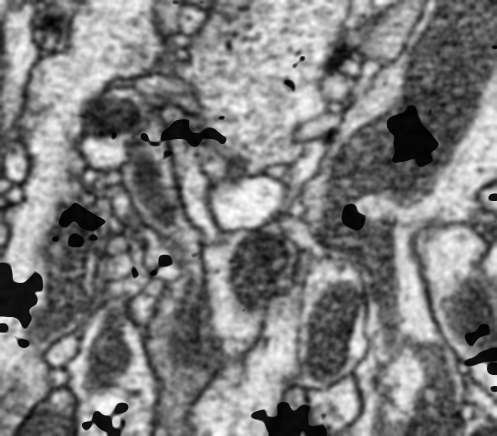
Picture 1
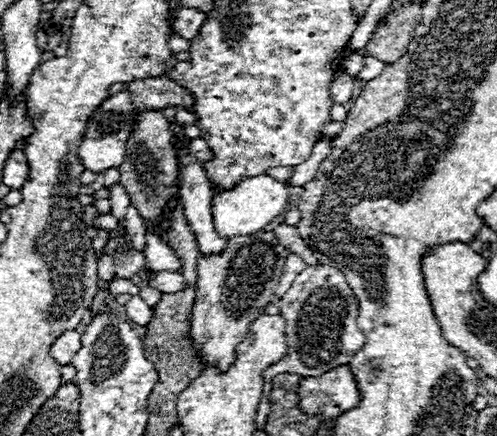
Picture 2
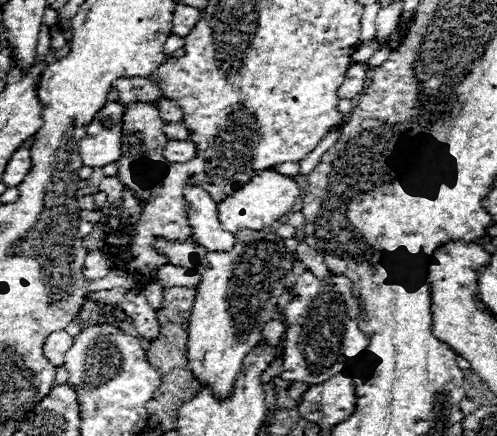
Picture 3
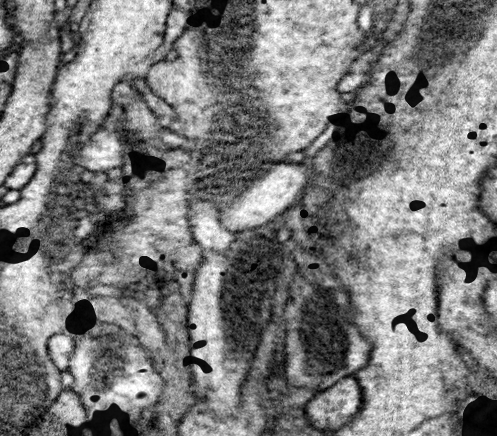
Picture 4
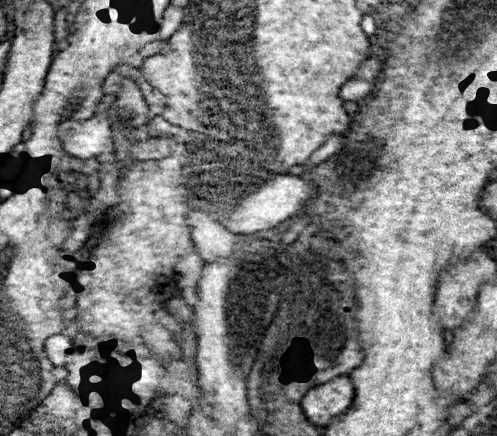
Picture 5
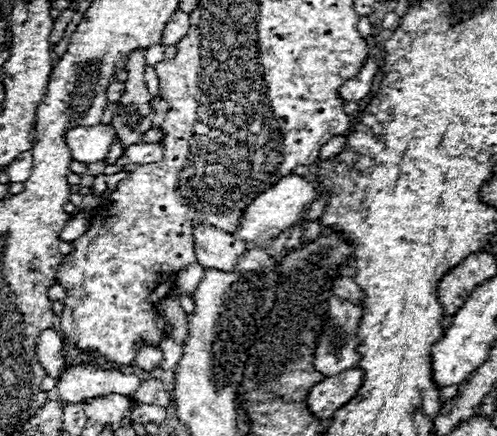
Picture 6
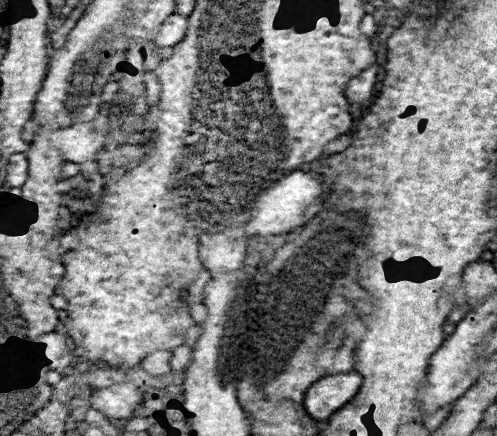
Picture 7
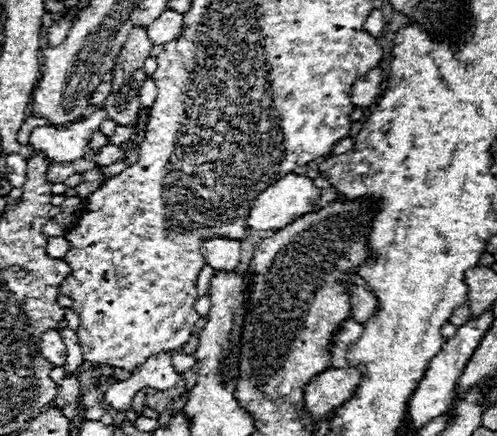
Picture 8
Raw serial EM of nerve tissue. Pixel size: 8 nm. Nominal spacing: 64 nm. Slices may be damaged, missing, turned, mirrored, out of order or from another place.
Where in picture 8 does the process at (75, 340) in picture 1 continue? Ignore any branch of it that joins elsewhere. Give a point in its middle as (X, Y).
(54, 347)

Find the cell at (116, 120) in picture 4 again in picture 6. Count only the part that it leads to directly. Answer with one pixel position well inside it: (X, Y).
(90, 144)

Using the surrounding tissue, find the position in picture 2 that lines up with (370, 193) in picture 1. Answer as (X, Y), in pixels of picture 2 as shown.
(367, 201)

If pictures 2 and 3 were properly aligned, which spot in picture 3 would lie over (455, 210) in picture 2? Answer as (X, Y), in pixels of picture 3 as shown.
(455, 206)

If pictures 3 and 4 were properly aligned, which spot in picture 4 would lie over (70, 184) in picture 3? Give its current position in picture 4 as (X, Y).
(73, 187)

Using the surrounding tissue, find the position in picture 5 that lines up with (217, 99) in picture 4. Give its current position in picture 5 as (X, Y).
(213, 94)

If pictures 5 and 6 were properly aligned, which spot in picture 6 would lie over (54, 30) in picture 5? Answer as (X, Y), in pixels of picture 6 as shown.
(52, 41)

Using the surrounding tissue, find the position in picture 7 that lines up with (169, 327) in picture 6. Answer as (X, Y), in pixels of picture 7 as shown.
(178, 326)

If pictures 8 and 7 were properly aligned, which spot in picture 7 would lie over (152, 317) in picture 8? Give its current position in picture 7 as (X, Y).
(146, 322)

